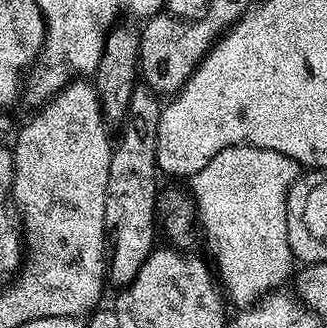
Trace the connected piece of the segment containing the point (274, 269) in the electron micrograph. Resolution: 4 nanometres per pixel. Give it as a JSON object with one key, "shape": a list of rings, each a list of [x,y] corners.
{"shape":[[[228,146],[223,152],[215,155],[210,162],[204,166],[200,172],[193,175],[191,185],[193,185],[192,205],[195,207],[195,218],[199,223],[199,230],[205,233],[205,238],[209,241],[209,246],[213,249],[213,254],[217,257],[216,271],[219,273],[220,283],[223,285],[224,293],[227,295],[228,301],[237,305],[237,308],[248,308],[254,306],[255,303],[261,301],[266,294],[276,291],[285,281],[290,281],[291,275],[295,270],[295,259],[289,241],[287,240],[287,196],[289,189],[293,186],[293,181],[299,177],[299,164],[293,158],[283,156],[274,150],[267,148],[255,148],[254,146]]]}

